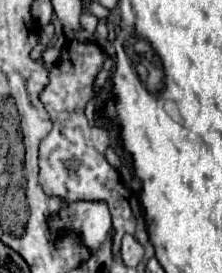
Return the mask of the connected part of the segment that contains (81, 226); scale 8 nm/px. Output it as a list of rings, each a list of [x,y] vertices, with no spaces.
[[[77,201],[63,207],[51,221],[53,231],[77,231],[83,243],[97,251],[111,231],[111,213],[103,201]]]

